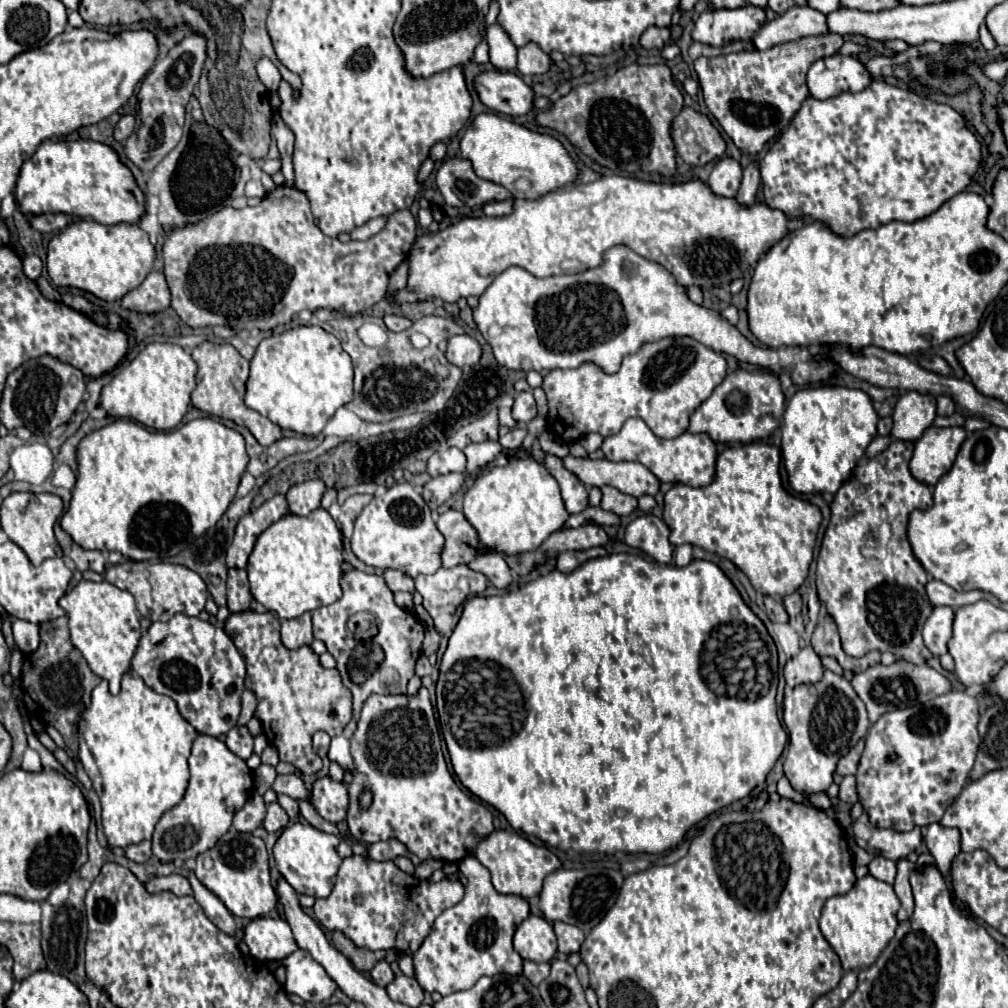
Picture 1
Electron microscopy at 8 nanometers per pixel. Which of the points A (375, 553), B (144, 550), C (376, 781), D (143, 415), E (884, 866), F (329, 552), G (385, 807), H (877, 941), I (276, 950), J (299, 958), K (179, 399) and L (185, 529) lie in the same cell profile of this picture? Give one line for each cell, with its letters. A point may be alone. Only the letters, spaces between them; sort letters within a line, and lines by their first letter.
A
B L
C G
D K
E
F
H
I
J

